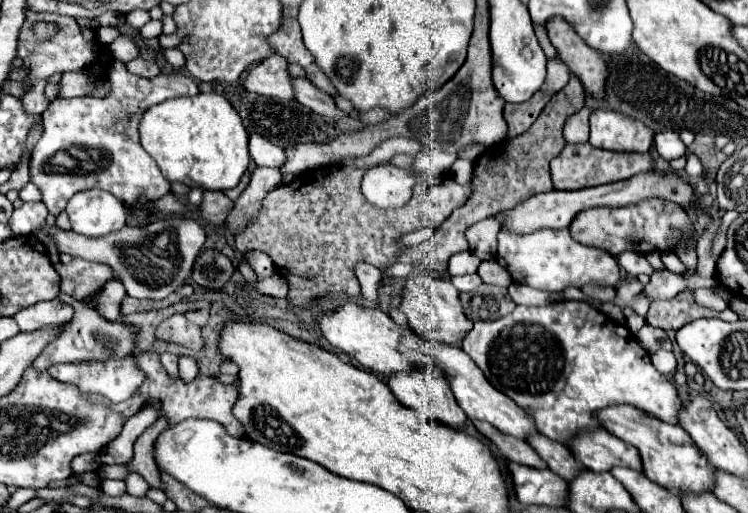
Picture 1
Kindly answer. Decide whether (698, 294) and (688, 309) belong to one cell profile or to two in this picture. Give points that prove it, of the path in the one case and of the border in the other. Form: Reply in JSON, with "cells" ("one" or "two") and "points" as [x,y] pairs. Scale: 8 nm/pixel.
{"cells":"two","points":[[694,290],[693,297],[699,305],[714,311],[724,311],[729,308]]}

